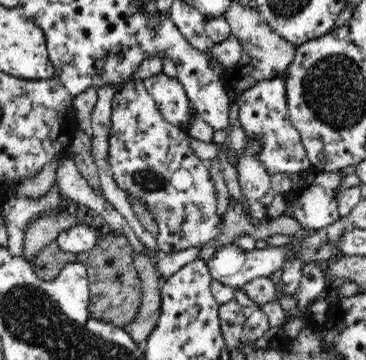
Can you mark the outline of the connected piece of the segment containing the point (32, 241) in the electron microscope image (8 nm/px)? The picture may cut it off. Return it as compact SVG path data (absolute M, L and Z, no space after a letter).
M76 205L65 213L37 217L26 228L21 256L32 264L39 252L56 240L61 230L77 225L88 225L90 215L91 212L87 208Z

